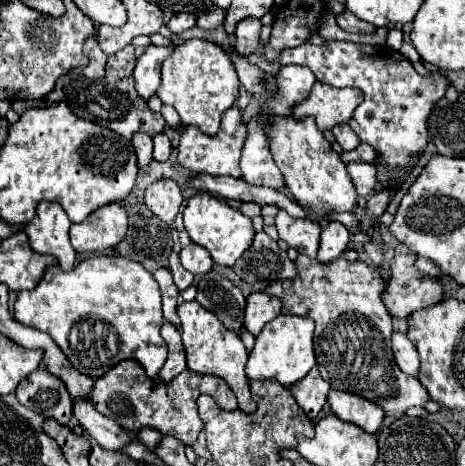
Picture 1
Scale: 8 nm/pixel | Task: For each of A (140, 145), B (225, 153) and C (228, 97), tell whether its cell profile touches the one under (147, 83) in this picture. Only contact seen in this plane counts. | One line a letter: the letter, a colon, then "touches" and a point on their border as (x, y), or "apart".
A: apart
B: apart
C: touches (160, 70)

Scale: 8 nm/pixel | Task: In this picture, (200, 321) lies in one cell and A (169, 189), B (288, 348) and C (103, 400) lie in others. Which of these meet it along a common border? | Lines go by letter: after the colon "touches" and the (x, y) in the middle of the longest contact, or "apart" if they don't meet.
A: apart
B: touches (245, 367)
C: touches (219, 378)

